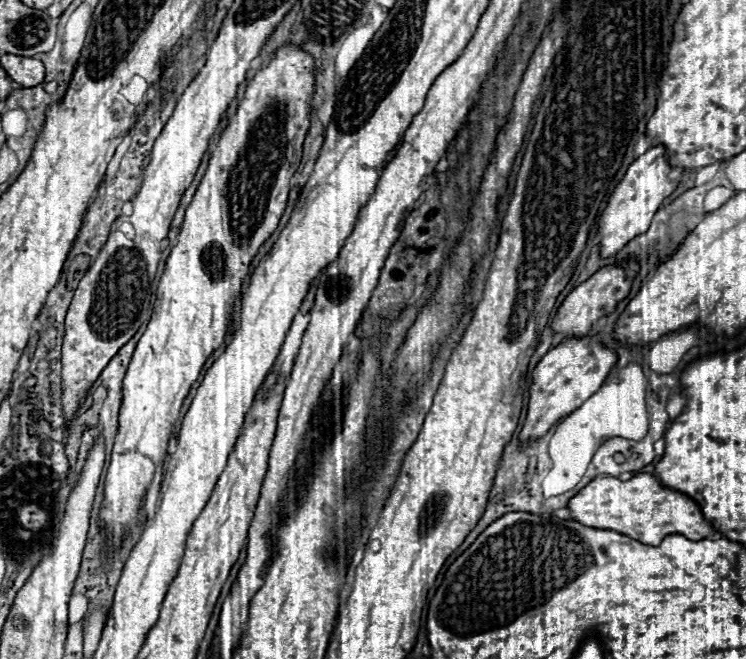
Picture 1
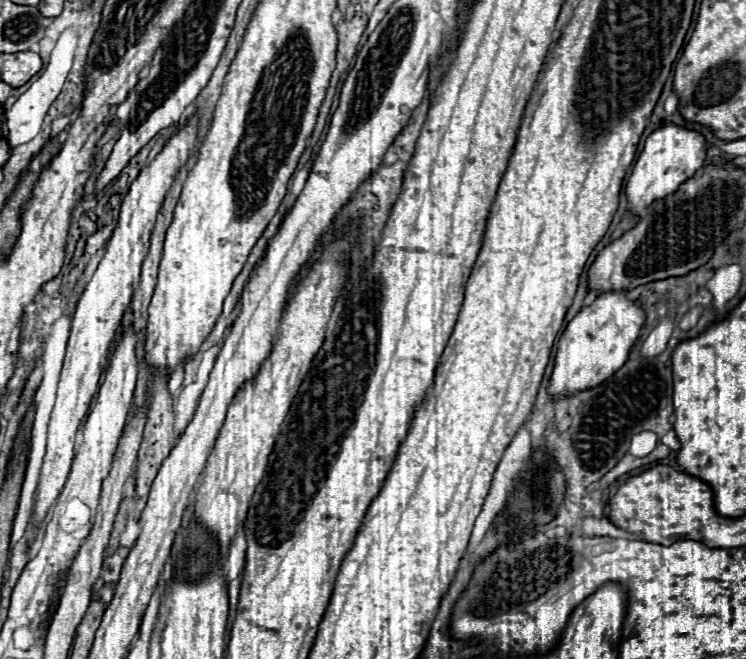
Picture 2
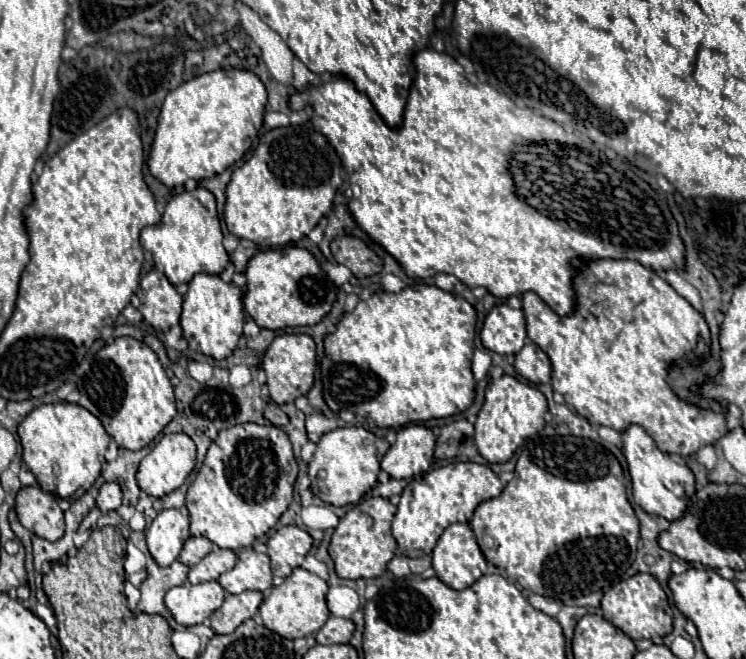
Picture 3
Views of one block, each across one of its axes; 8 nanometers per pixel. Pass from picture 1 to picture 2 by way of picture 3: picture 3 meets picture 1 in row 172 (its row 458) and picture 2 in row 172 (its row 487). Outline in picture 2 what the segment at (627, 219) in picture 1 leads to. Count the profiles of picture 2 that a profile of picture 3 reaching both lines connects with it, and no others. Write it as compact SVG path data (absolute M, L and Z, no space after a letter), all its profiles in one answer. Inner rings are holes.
M662 126L662 128L654 130L646 138L644 150L640 152L640 156L634 164L632 176L626 184L628 212L632 216L640 216L642 210L648 208L648 204L652 204L652 200L660 200L660 196L668 196L668 194L676 192L676 188L682 182L692 178L692 174L702 168L704 158L706 158L706 150L704 150L702 134L680 128L680 126Z

